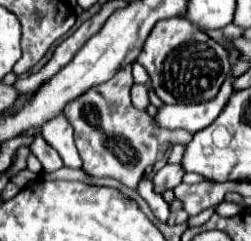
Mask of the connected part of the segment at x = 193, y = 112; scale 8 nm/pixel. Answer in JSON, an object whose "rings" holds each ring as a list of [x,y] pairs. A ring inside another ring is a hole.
{"rings":[[[229,75],[229,79],[225,79],[225,83],[221,85],[219,95],[207,103],[161,105],[157,109],[157,115],[153,117],[153,121],[157,123],[157,127],[185,129],[189,133],[197,133],[217,119],[217,115],[221,113],[223,105],[229,99],[229,95],[233,93],[233,81],[235,81],[235,77]]]}

